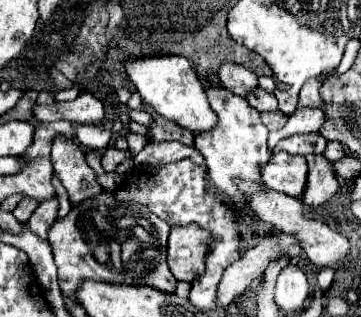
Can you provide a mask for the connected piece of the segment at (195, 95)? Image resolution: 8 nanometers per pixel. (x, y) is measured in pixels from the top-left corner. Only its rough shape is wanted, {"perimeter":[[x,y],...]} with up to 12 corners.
{"perimeter":[[188,59],[128,63],[138,95],[192,135],[218,115]]}

